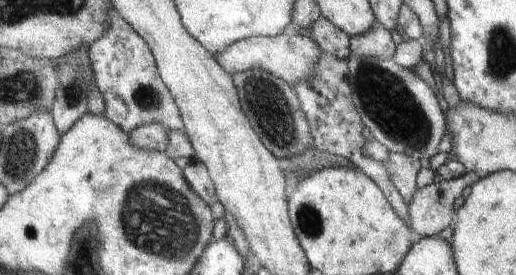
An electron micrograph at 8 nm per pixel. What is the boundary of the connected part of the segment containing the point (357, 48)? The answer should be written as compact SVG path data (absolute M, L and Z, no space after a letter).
M374 20L374 28L362 36L350 37L351 54L356 58L387 58L392 59L396 52L396 44L392 41L390 31L382 23Z

